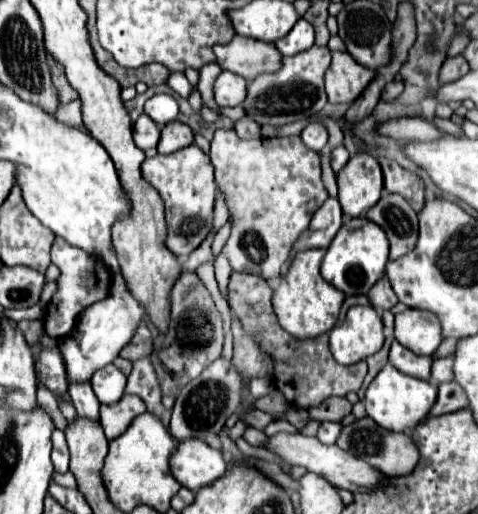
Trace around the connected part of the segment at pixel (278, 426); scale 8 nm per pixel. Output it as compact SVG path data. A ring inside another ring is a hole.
M272 420L266 428L264 428L264 434L266 436L274 436L276 432L296 432L296 428L292 424L288 424L286 420Z

